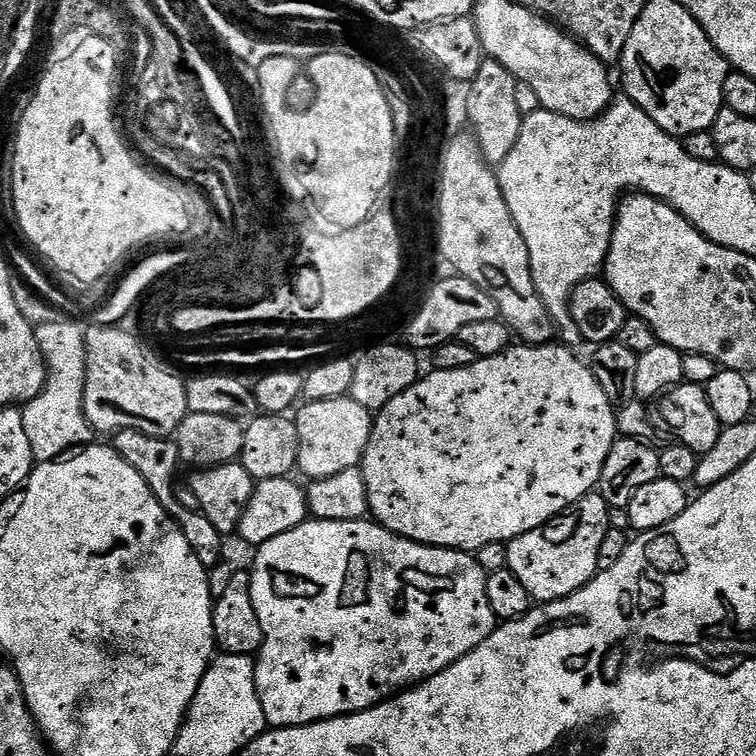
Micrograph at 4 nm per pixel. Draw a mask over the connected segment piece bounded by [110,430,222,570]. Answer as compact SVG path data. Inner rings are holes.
M122 430L111 437L110 444L123 460L130 462L130 466L134 466L134 470L138 470L138 474L142 474L142 478L146 482L146 486L150 486L154 498L158 498L158 502L167 510L168 515L179 524L182 534L186 534L186 542L190 542L194 554L198 554L198 562L202 562L202 566L209 570L221 563L220 543L222 543L222 537L214 526L214 522L207 520L201 511L186 510L178 502L178 497L175 494L178 483L176 471L182 468L180 451L175 439L142 434L142 430Z

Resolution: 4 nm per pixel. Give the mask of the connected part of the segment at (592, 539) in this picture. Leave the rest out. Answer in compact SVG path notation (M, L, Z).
M593 490L570 505L565 512L559 512L549 524L538 526L508 541L507 568L514 574L514 578L518 578L518 582L522 582L522 586L526 586L533 601L547 602L573 596L578 589L586 587L592 581L598 571L598 550L609 529L608 510L608 503L601 498L599 491Z

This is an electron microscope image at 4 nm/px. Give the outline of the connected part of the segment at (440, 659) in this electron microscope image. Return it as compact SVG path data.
M309 518L294 530L270 538L270 542L255 549L256 565L250 568L252 597L258 622L262 622L264 645L260 647L256 662L256 685L262 710L272 728L297 728L303 724L317 724L319 720L333 720L336 716L351 716L353 712L364 712L384 700L417 685L423 684L442 670L470 654L496 627L498 621L494 610L490 610L490 598L486 598L488 577L478 566L475 555L458 552L454 548L432 548L402 538L371 519L330 522Z

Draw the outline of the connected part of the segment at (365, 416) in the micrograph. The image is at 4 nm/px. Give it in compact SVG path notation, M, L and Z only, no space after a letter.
M351 395L309 400L295 413L294 419L298 430L296 467L308 475L309 481L330 478L334 474L342 474L342 470L360 467L366 442L370 442L374 416L367 408L358 406Z

